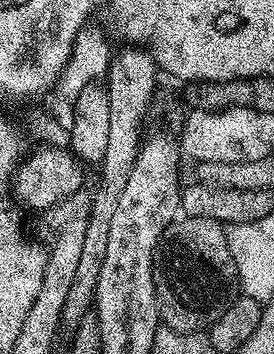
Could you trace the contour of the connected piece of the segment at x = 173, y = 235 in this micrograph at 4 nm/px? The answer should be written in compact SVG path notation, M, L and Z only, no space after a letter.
M187 215L173 220L156 243L152 277L163 327L176 332L207 329L238 295L236 267L225 225L210 218Z

